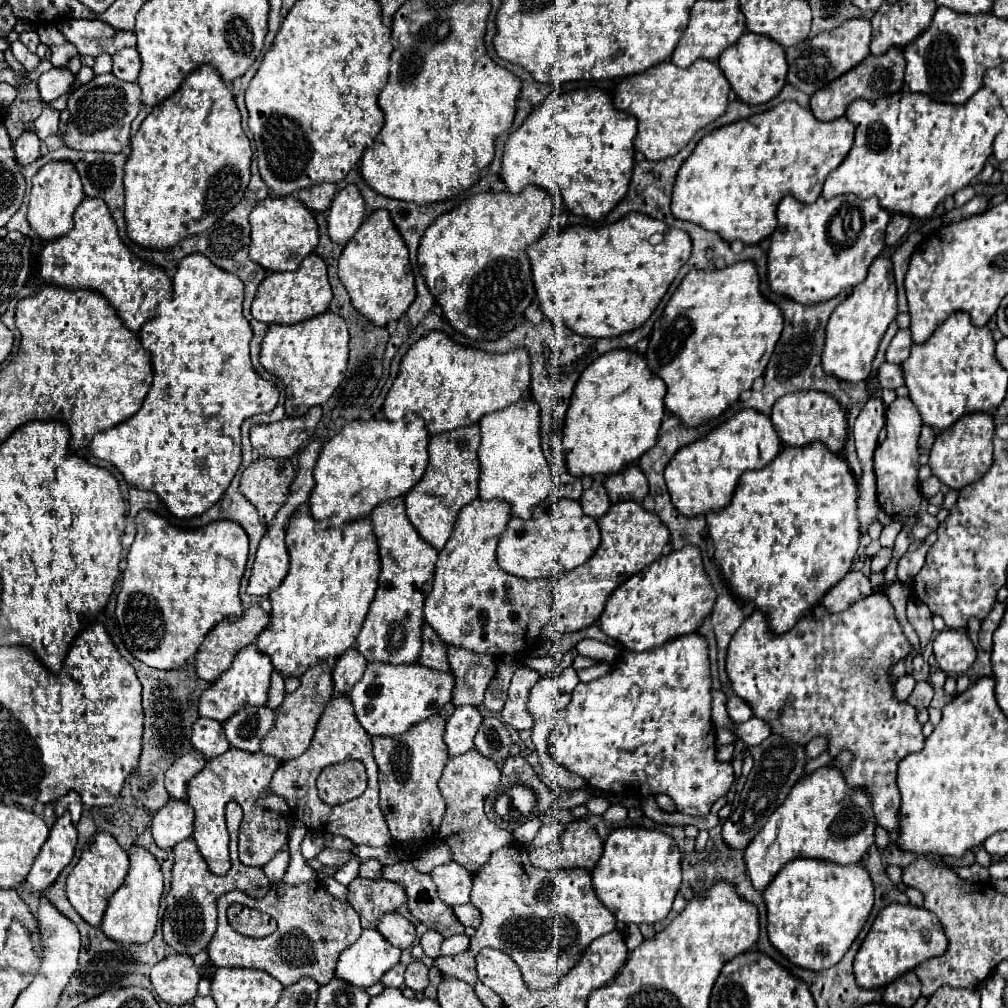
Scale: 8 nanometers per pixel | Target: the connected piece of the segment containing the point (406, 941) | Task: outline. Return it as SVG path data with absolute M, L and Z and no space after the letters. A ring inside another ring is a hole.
M399 913L381 917L377 931L385 937L387 943L399 949L409 949L415 943L415 925Z

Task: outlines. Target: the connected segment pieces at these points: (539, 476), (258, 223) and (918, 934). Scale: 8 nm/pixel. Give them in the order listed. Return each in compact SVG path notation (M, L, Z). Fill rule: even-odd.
M521 399L505 411L495 411L481 417L479 445L479 499L503 499L511 505L511 515L531 519L533 509L547 499L553 477L541 451L539 439L539 409L533 399Z
M291 195L285 199L267 197L265 201L257 203L249 215L249 223L251 223L249 257L267 271L295 271L319 243L313 213Z
M893 903L877 915L871 931L861 943L861 949L853 963L855 981L863 989L885 987L899 975L913 971L919 963L943 955L947 947L949 941L945 939L945 931L933 913L925 911L923 907Z

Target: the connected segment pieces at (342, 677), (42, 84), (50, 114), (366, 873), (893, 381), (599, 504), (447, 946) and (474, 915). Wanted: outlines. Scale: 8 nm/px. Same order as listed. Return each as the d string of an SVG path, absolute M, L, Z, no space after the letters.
M349 649L341 659L337 659L335 663L335 671L333 671L333 689L339 695L347 695L353 685L363 677L367 667L365 657L361 657L361 653L357 649Z
M51 67L37 81L39 91L41 91L41 99L45 103L51 103L53 99L69 93L73 89L73 83L75 83L75 75L67 67Z
M45 107L43 113L35 119L33 129L41 141L45 141L45 137L49 135L57 135L59 133L59 113L53 111L51 107Z
M371 859L371 861L363 863L363 877L367 877L367 879L381 879L381 873L383 873L383 865L379 861Z
M881 363L879 367L879 373L877 373L877 379L879 379L879 385L881 387L889 387L889 389L897 389L905 383L903 379L903 369L901 365L897 363Z
M595 479L593 485L587 491L583 491L579 503L589 517L593 517L593 519L603 517L611 507L611 501L609 501L607 491L603 487L603 479Z
M467 935L447 937L441 945L441 955L457 955L457 953L465 951L465 947L469 947L469 937Z
M471 903L455 905L453 913L465 927L475 927L477 929L481 925L481 911L475 905L471 905Z

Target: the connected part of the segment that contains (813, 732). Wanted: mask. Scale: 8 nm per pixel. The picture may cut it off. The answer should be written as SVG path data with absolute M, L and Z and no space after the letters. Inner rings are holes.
M873 593L837 615L827 615L823 619L803 617L783 635L773 635L765 625L765 615L755 611L735 631L729 643L725 671L733 693L747 701L753 717L763 719L771 727L771 733L801 747L805 747L813 737L825 737L829 741L827 753L833 757L831 765L843 773L849 787L859 787L871 797L877 825L887 831L897 831L897 807L901 801L895 785L897 765L905 755L921 751L925 741L921 733L923 725L917 721L917 709L907 701L899 701L893 693L895 677L891 667L905 659L911 649L913 645L905 637L889 599L883 593ZM841 751L853 753L853 761L849 765L837 763L837 755Z

